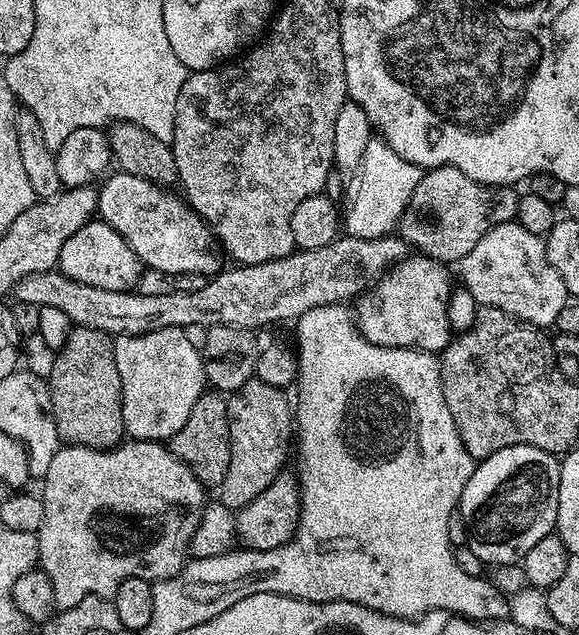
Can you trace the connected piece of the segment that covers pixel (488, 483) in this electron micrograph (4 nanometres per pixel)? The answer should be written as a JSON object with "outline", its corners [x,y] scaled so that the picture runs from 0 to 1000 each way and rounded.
{"outline":[[[886,702],[864,706],[850,718],[831,723],[820,732],[808,762],[791,789],[789,808],[805,827],[805,858],[829,876],[834,888],[853,885],[855,893],[893,887],[940,844],[959,839],[964,827],[964,783],[967,781],[967,728],[962,720],[933,706]]]}

